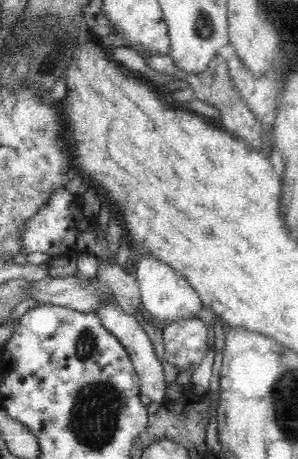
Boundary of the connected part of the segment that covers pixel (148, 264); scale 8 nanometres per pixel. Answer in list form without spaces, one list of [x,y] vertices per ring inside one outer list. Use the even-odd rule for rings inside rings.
[[[144,250],[143,257],[136,261],[135,268],[142,303],[152,317],[152,324],[157,328],[164,328],[167,323],[179,318],[195,318],[197,313],[204,308],[199,294],[184,275],[181,275],[171,264],[167,264],[165,260],[161,260],[159,256]]]

